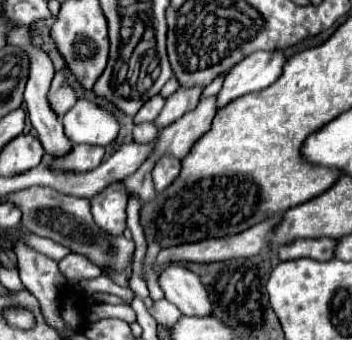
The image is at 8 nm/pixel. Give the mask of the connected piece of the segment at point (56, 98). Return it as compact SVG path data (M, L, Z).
M55 72L55 78L51 82L51 90L49 90L49 104L53 104L53 110L57 110L57 114L65 114L65 110L73 108L73 104L77 102L77 94L75 88L67 82L65 74Z

